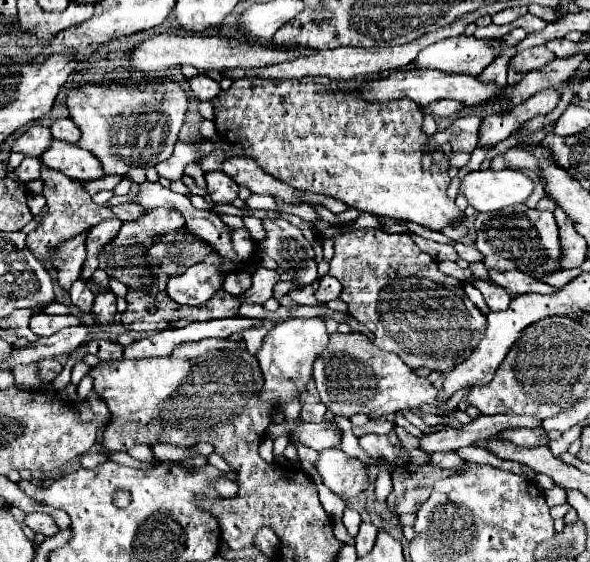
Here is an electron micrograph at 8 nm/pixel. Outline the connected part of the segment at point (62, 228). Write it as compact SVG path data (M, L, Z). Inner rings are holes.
M41 166L41 178L45 182L43 188L43 196L47 198L47 212L41 218L39 226L35 232L31 232L27 236L27 248L33 252L33 256L37 260L41 260L43 264L53 264L53 250L61 244L77 236L79 232L83 232L85 228L91 228L95 224L99 224L101 220L115 218L115 215L105 208L93 202L93 198L81 188L81 184L73 178L67 178L65 174L59 174L57 170L51 170L47 166ZM49 250L49 254L47 254Z

